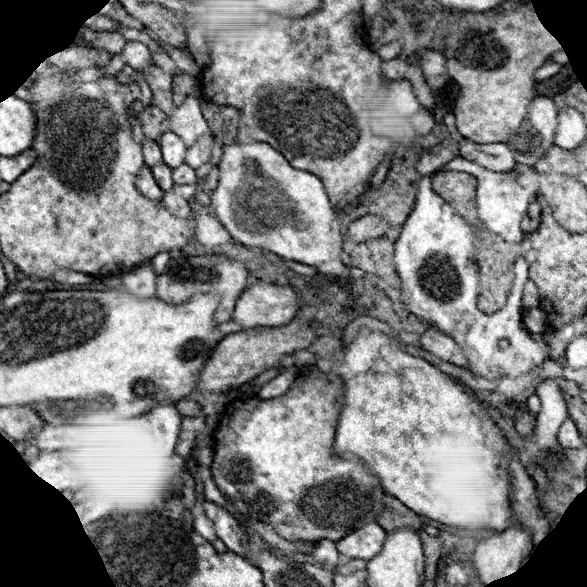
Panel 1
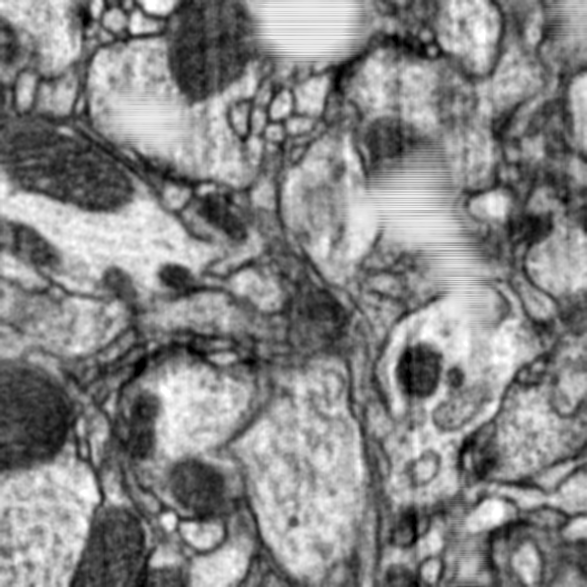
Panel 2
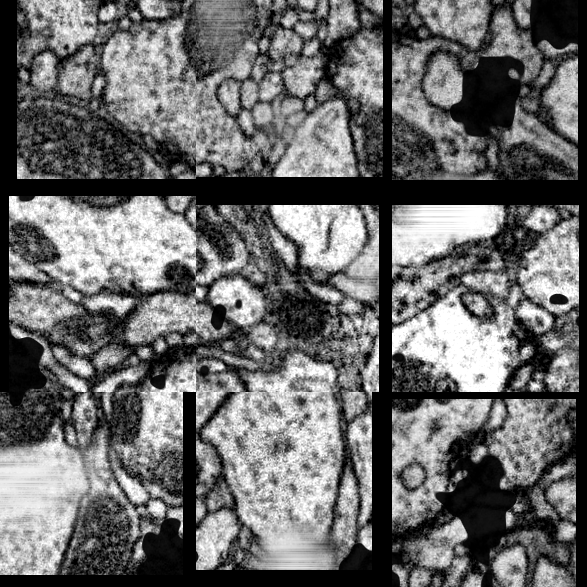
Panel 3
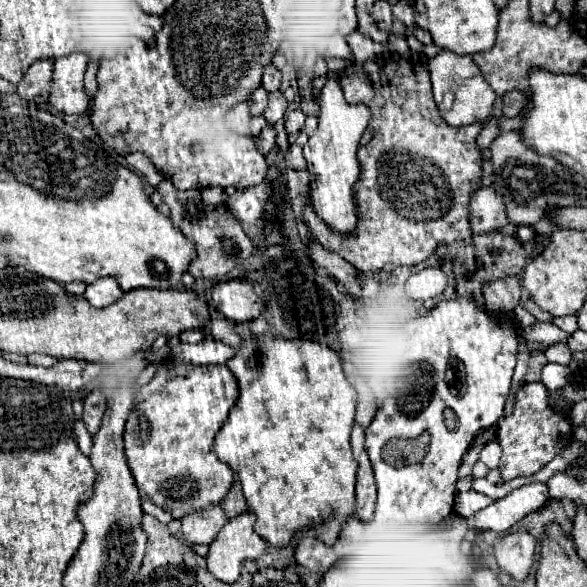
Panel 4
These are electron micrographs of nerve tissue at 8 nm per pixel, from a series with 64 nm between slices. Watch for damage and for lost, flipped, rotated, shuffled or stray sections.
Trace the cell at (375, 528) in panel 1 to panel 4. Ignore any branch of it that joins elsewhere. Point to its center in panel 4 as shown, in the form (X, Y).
(202, 527)

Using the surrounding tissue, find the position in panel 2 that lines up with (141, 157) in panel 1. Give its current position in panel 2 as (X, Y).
(252, 93)

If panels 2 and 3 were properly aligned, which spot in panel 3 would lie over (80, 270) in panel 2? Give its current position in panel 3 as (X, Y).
(89, 270)

